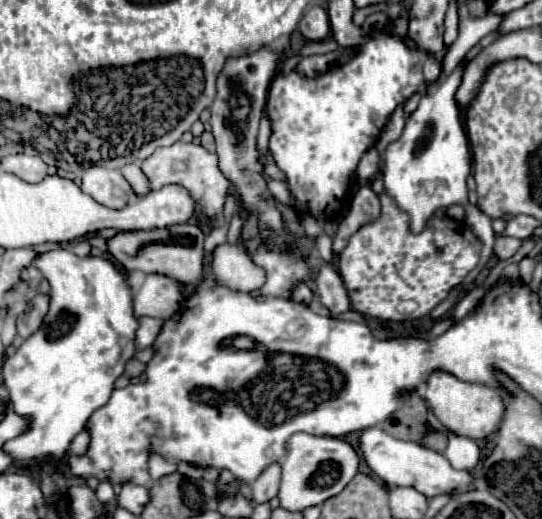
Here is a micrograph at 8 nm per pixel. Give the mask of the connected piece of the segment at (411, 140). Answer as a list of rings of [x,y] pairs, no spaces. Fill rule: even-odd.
[[[460,62],[454,72],[440,82],[436,92],[424,94],[418,102],[418,108],[406,120],[402,136],[388,144],[384,154],[384,190],[396,202],[396,206],[410,216],[410,232],[418,234],[424,230],[426,222],[442,206],[468,206],[468,176],[472,172],[472,152],[470,142],[462,124],[460,106],[456,102],[456,92],[462,82],[466,64]],[[424,182],[446,182],[442,192],[428,196],[420,186]]]

